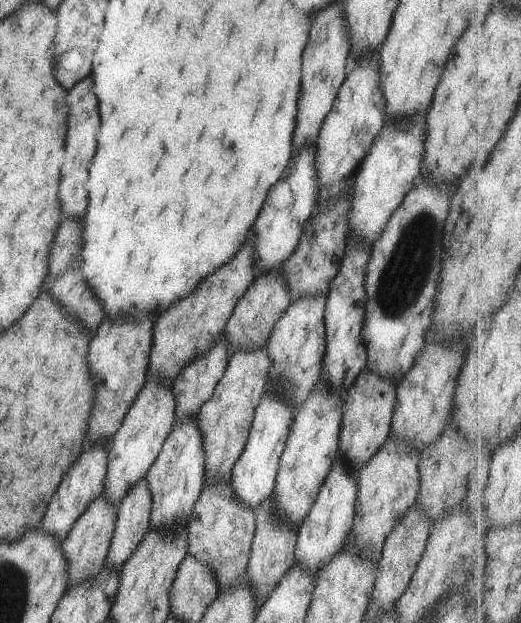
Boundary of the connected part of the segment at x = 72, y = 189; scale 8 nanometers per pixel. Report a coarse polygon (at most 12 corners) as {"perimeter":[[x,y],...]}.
{"perimeter":[[90,75],[66,99],[58,199],[66,217],[86,207],[86,167],[96,149]]}

